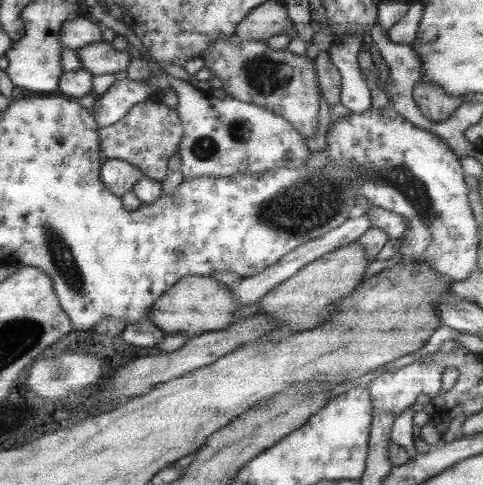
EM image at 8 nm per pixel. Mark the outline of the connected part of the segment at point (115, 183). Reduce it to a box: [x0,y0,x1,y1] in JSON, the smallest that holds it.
[103,158,146,197]

